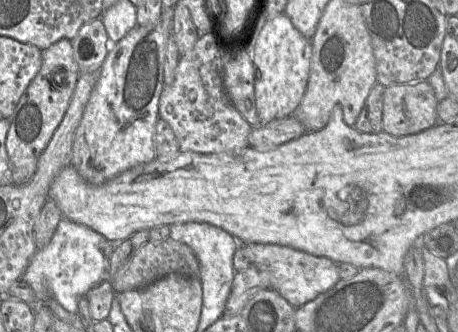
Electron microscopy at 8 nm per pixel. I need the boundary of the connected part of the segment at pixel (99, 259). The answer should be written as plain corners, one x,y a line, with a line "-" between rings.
62,217
51,241
31,257
20,280
34,290
41,304
46,304
52,296
65,310
77,314
80,298
107,279
114,245
91,228

